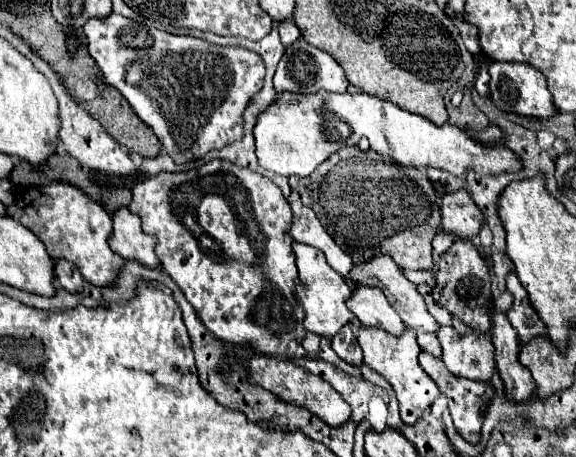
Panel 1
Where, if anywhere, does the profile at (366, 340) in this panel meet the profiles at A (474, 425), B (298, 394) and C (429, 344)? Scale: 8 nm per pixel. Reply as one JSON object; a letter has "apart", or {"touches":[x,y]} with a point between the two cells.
{"A":{"touches":[427,373]},"B":"apart","C":{"touches":[417,343]}}

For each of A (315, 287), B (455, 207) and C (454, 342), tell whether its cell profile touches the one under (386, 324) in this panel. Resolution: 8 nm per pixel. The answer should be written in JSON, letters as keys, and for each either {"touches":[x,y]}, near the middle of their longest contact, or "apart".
{"A":{"touches":[350,309]},"B":"apart","C":"apart"}

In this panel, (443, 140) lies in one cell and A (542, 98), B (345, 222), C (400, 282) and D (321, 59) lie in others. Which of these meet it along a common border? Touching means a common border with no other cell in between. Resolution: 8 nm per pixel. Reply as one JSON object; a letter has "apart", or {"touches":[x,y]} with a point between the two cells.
{"A":"apart","B":{"touches":[322,162]},"C":"apart","D":{"touches":[312,92]}}

